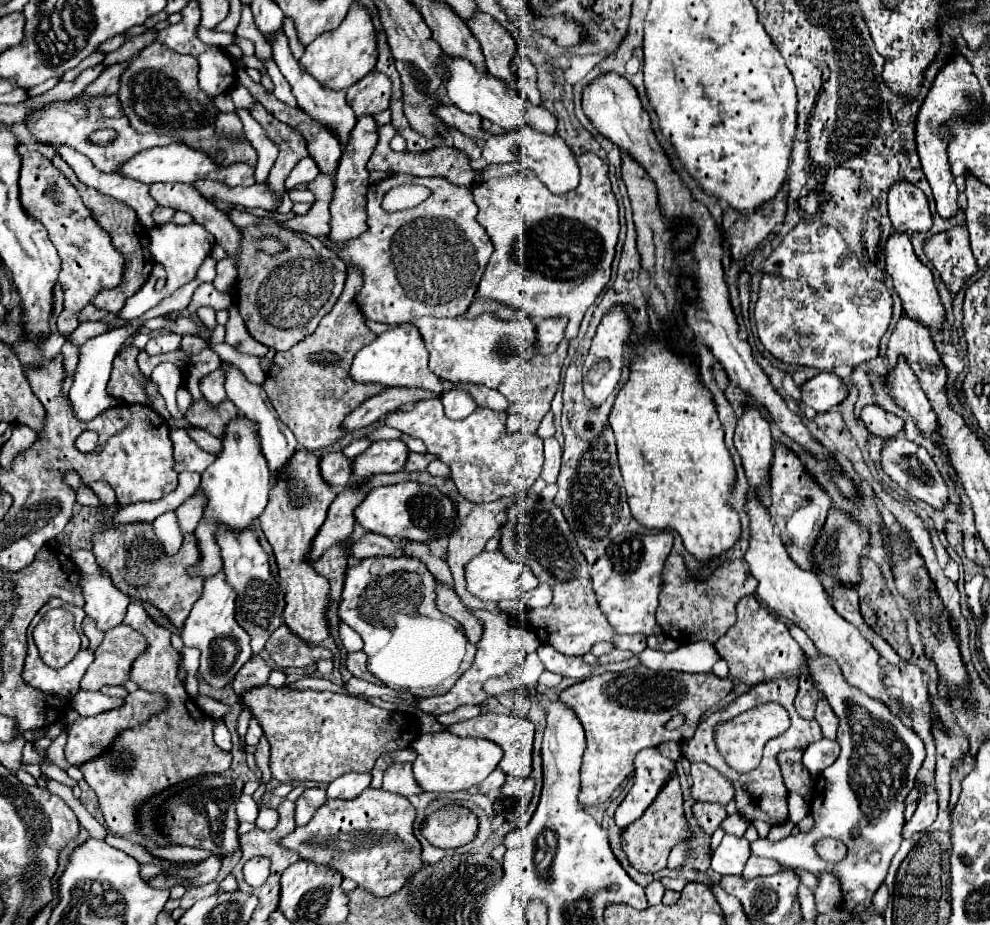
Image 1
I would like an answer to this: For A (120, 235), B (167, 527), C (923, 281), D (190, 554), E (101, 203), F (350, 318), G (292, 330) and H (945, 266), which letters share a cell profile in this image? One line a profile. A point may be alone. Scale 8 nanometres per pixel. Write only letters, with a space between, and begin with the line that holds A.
A E
B
C
D
F
G
H

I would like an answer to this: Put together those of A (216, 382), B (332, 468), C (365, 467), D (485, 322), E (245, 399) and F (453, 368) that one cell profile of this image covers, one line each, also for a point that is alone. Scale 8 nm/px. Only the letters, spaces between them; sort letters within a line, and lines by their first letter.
A
B
C
D F
E

